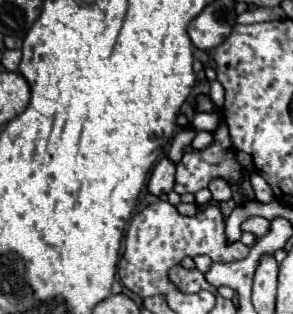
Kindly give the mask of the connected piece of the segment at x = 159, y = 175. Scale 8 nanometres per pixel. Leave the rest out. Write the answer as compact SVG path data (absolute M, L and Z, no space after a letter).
M163 157L153 167L147 187L153 195L161 195L161 193L173 191L173 185L175 185L175 165L173 165L173 161L169 161L169 157Z

